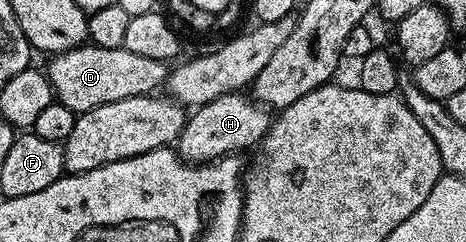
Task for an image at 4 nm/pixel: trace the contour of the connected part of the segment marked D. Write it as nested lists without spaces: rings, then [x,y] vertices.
[[[90,43],[56,53],[48,61],[51,62],[45,66],[45,74],[51,81],[54,96],[77,115],[105,103],[117,103],[117,99],[154,94],[166,86],[169,72],[168,62],[161,59],[149,59],[146,55],[133,55],[128,49],[97,47]]]

